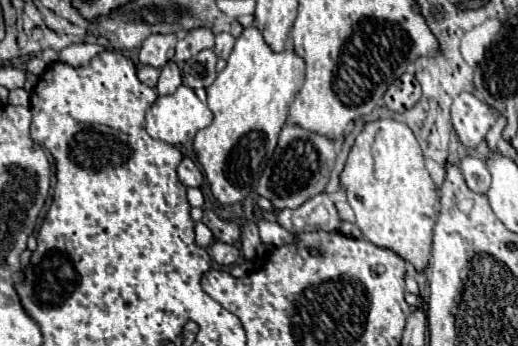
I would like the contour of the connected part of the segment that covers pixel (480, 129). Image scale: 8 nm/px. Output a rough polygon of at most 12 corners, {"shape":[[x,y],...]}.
{"shape":[[473,93],[453,101],[451,121],[461,143],[475,147],[495,111]]}

